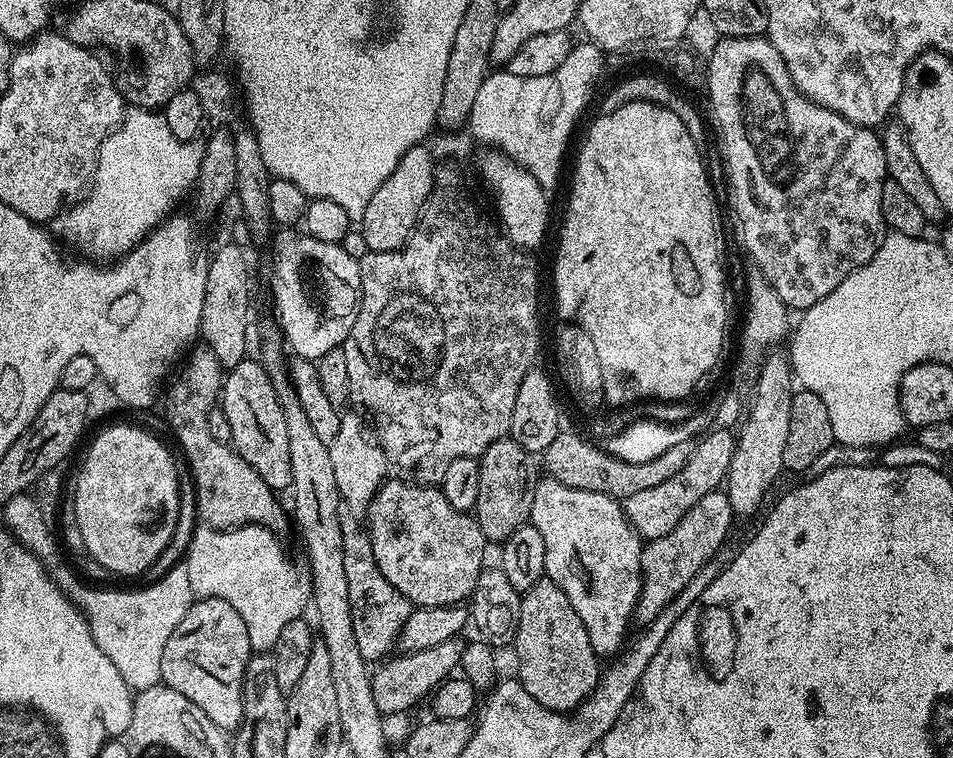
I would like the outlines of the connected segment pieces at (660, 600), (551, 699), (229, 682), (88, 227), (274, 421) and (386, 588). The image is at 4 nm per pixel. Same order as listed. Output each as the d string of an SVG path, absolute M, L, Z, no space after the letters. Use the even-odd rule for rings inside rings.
M717 490L706 494L698 506L694 506L684 515L682 522L670 530L670 534L662 534L662 538L654 538L644 545L642 556L642 586L640 587L640 597L636 603L635 619L641 625L651 622L682 594L686 587L686 582L702 570L702 566L713 563L716 551L724 544L724 539L728 536L728 531L732 528L734 517L730 498L727 491Z
M547 578L534 582L520 598L522 615L518 618L518 634L514 651L520 663L518 679L521 686L552 712L571 713L587 700L600 683L602 664L594 646L590 646L590 634L582 626L582 618L570 606L570 598Z
M221 598L197 599L162 650L162 683L186 694L214 726L235 730L244 720L242 678L252 655L250 634L246 634L246 622L238 610Z
M132 106L125 111L120 126L102 142L96 158L96 175L86 195L61 212L54 221L55 235L65 245L73 244L80 251L77 253L96 262L111 262L126 255L135 244L141 244L149 232L159 228L173 215L175 208L172 207L190 192L198 178L201 145L191 140L174 138L174 134L170 134L170 126L166 124L140 124L143 110Z
M245 358L238 362L238 366L227 369L218 404L226 414L226 422L230 422L230 443L238 455L246 458L246 462L258 470L258 478L262 478L266 486L274 490L291 489L290 442L286 435L286 418L282 414L272 379L259 359Z
M341 506L338 522L342 526L342 563L346 569L346 583L350 586L350 614L354 622L358 654L362 654L362 658L369 662L380 662L397 647L400 631L406 626L414 605L402 593L394 590L386 578L382 578L378 562L374 562L372 538L361 517Z

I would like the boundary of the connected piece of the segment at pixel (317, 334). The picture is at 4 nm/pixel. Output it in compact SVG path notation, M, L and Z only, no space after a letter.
M280 230L277 233L276 241L272 244L272 304L276 307L275 323L285 345L295 355L318 361L322 354L341 347L354 326L356 312L360 309L360 261L347 252L347 247L318 242L318 238L310 238L303 230Z

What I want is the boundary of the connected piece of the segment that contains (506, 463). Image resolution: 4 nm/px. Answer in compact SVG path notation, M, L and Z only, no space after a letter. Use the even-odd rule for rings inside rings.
M505 438L486 446L486 450L478 458L478 502L474 515L482 530L485 541L503 542L514 534L522 525L529 523L534 506L534 490L538 479L538 464L534 461L533 453L526 451L518 442Z

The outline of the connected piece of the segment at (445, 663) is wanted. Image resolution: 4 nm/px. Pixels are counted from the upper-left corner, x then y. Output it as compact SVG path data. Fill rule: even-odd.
M457 638L442 642L439 646L430 646L430 650L405 652L385 659L377 667L381 668L372 672L374 703L378 706L380 713L391 718L399 712L410 711L423 696L429 697L438 685L449 679L449 676L459 669L464 646L465 641Z

